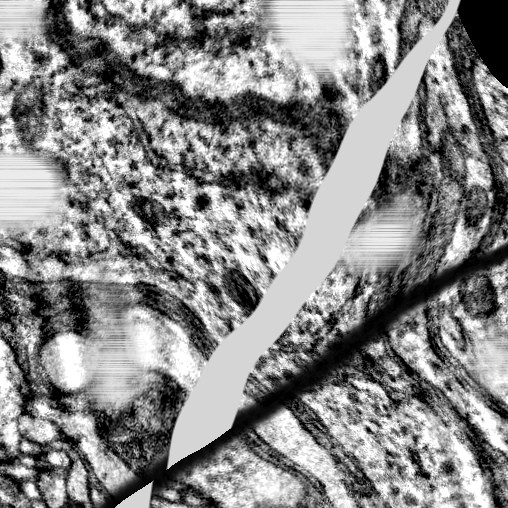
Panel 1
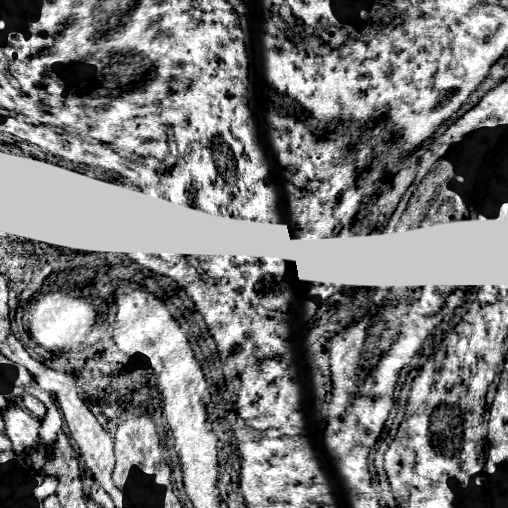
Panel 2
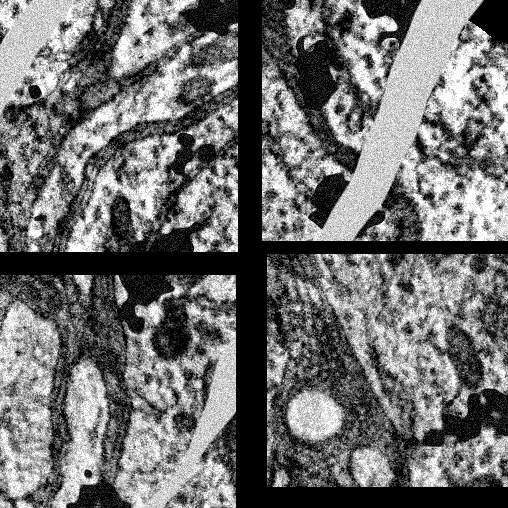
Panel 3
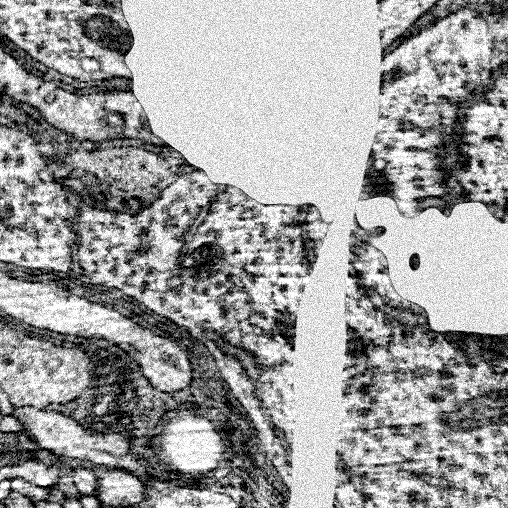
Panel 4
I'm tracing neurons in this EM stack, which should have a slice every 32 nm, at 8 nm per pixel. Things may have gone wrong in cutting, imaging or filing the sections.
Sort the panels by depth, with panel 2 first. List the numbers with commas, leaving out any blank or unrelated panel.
2, 1, 4, 3

